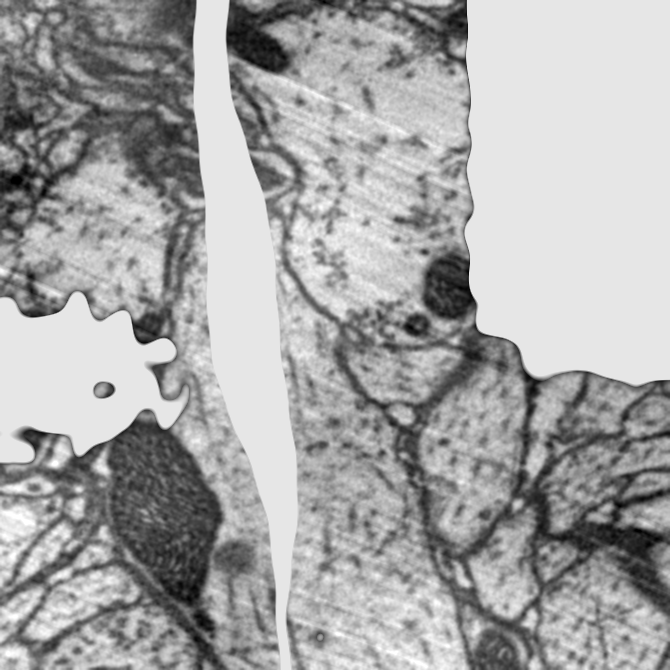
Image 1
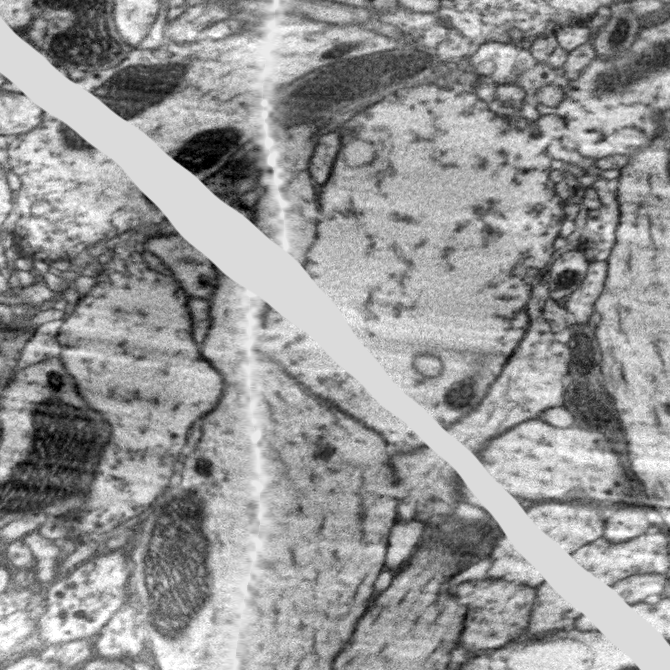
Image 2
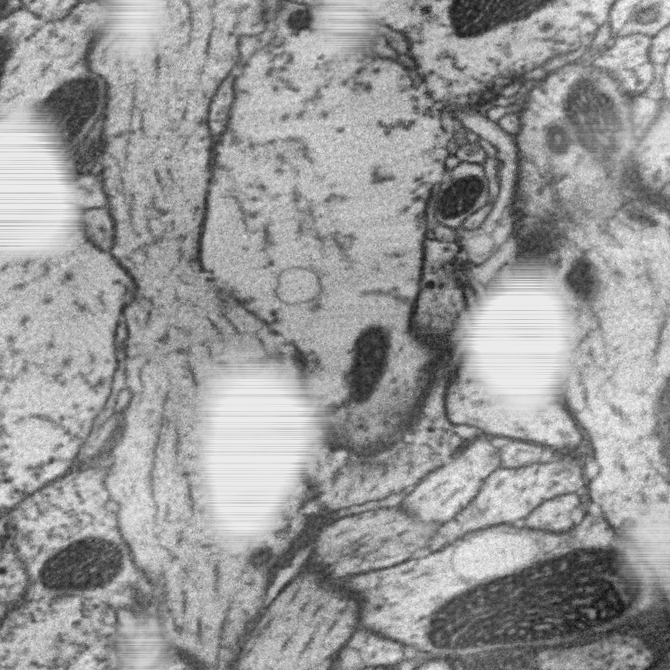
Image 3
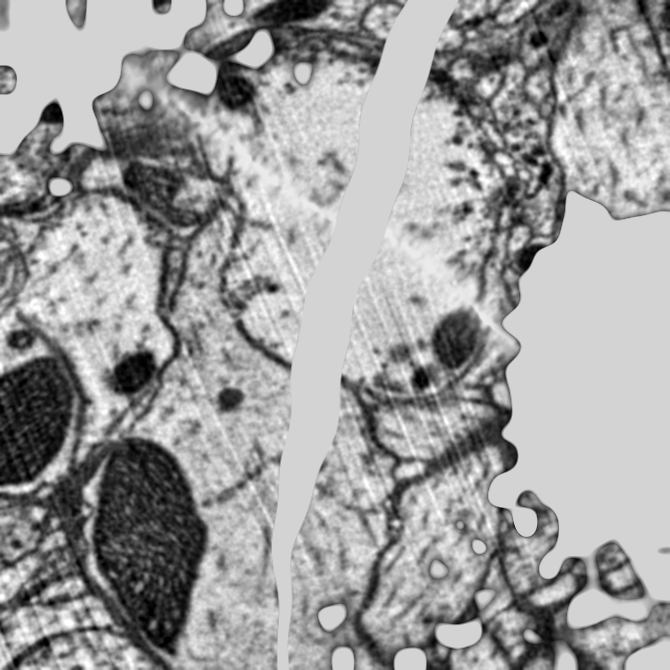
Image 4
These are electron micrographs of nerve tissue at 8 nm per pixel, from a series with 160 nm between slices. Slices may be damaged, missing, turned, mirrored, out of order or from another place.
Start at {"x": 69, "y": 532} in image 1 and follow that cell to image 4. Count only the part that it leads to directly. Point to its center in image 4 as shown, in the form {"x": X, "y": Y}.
{"x": 4, "y": 588}

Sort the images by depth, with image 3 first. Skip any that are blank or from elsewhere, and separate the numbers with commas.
3, 2, 4, 1

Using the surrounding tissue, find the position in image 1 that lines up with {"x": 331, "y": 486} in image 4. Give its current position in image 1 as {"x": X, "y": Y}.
{"x": 346, "y": 439}

